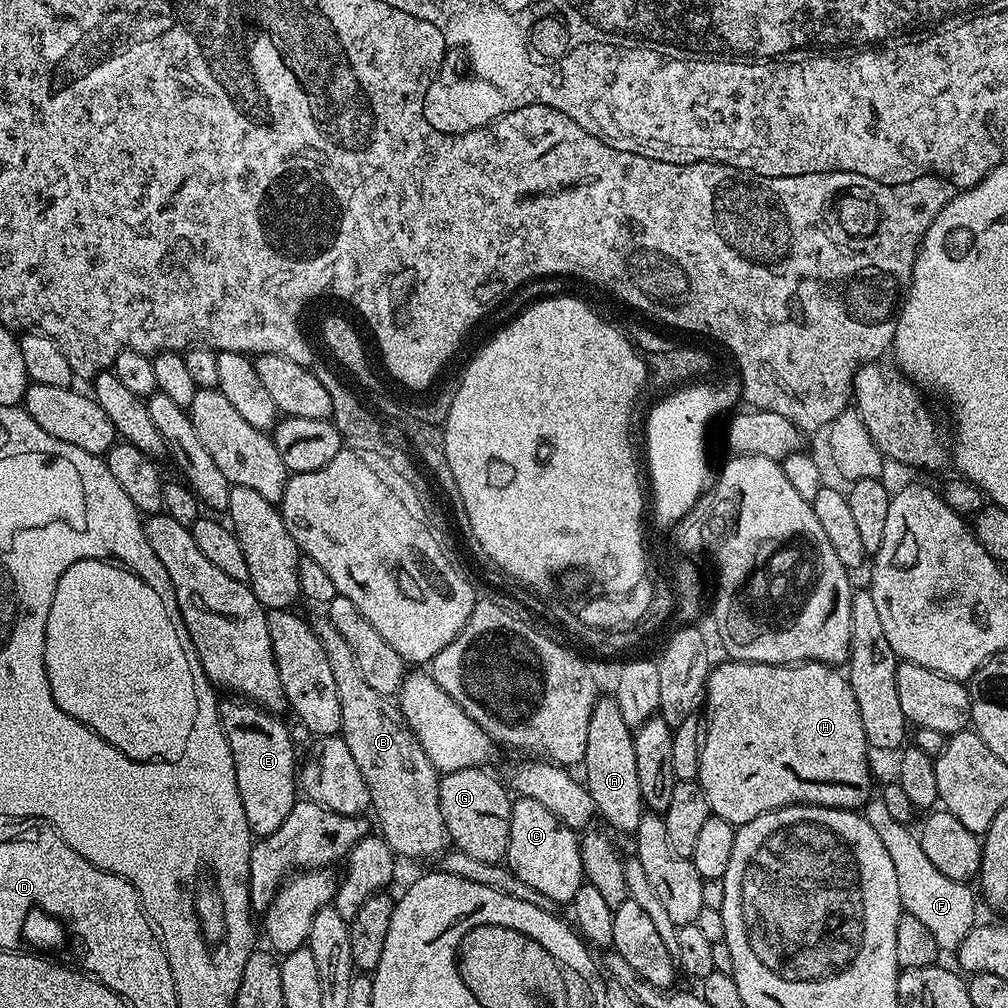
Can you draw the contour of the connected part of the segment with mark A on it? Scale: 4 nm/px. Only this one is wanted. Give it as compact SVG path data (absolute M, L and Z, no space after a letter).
M601 695L590 714L590 727L586 730L586 754L582 768L588 771L586 785L593 798L599 819L608 820L612 828L635 833L638 822L646 815L642 790L638 790L638 762L632 741L634 730L622 718L618 702L611 695Z

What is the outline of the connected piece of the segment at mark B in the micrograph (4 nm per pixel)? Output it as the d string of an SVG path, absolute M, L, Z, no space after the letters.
M320 614L317 620L313 619L311 628L321 642L326 658L330 662L331 673L334 674L339 703L342 706L339 735L350 748L351 757L354 758L355 765L362 772L366 786L369 787L370 808L372 812L376 811L376 820L380 823L379 835L389 844L397 857L409 856L412 860L424 860L427 856L439 857L450 844L438 796L441 773L437 772L430 758L426 758L426 750L422 750L418 738L404 721L404 715L400 713L399 707L389 697L378 694L378 690L373 690L366 683L366 678L362 678L362 670L358 670L358 658L354 658L354 650L350 650L346 638L338 634L335 626L328 621L327 615Z

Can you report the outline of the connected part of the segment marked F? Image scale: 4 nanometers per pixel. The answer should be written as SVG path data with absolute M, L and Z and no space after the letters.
M881 798L869 800L864 805L862 814L866 818L866 822L870 822L870 826L874 826L874 834L878 834L878 838L882 838L882 846L886 846L886 854L890 854L890 862L894 862L894 875L898 878L901 909L907 915L919 918L930 929L930 934L934 934L934 942L938 942L940 949L948 950L949 948L949 950L955 950L959 948L960 943L966 938L966 934L970 934L978 924L978 919L976 920L977 893L975 891L972 893L968 889L971 887L967 883L954 882L954 878L946 878L946 874L942 874L942 870L937 870L934 862L930 862L930 858L926 858L925 852L922 851L919 835L913 829L911 832L908 829L909 825L905 821L894 818Z

